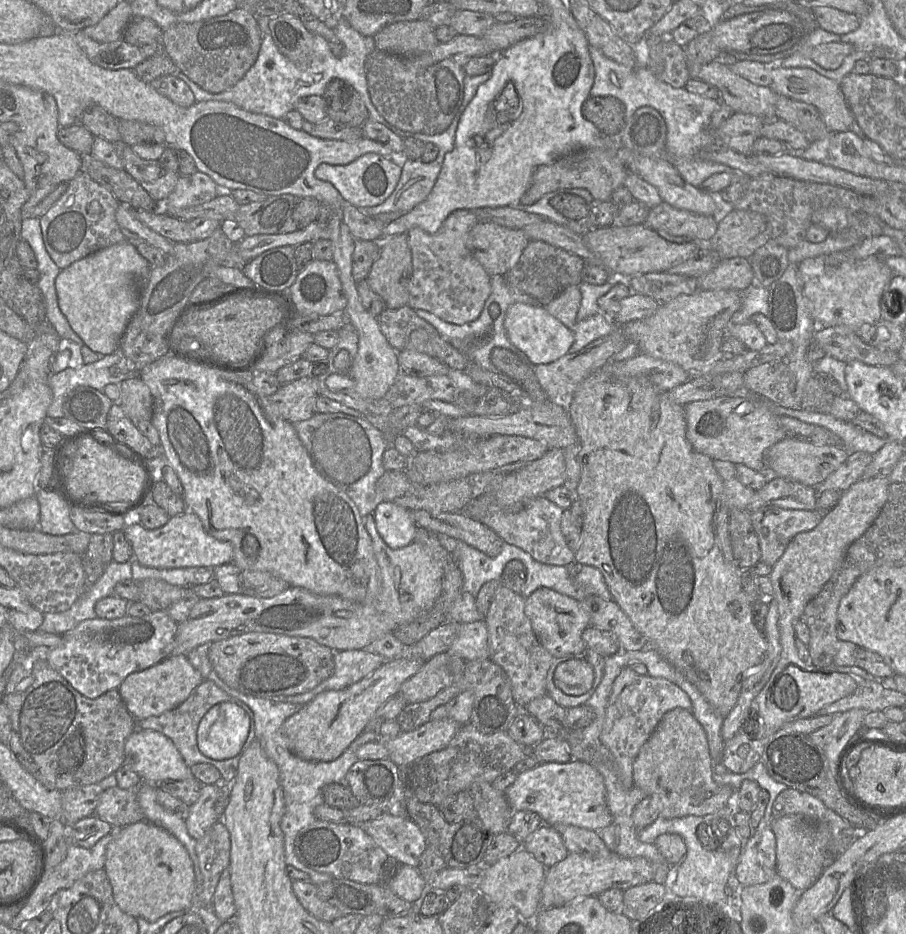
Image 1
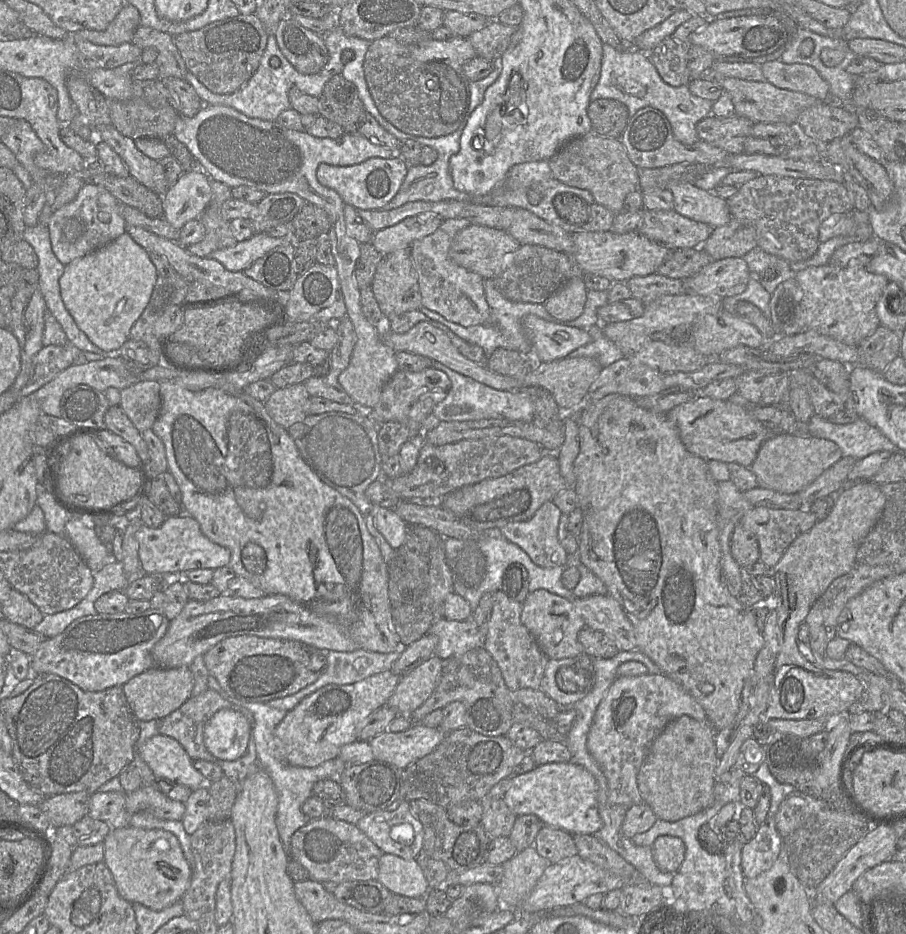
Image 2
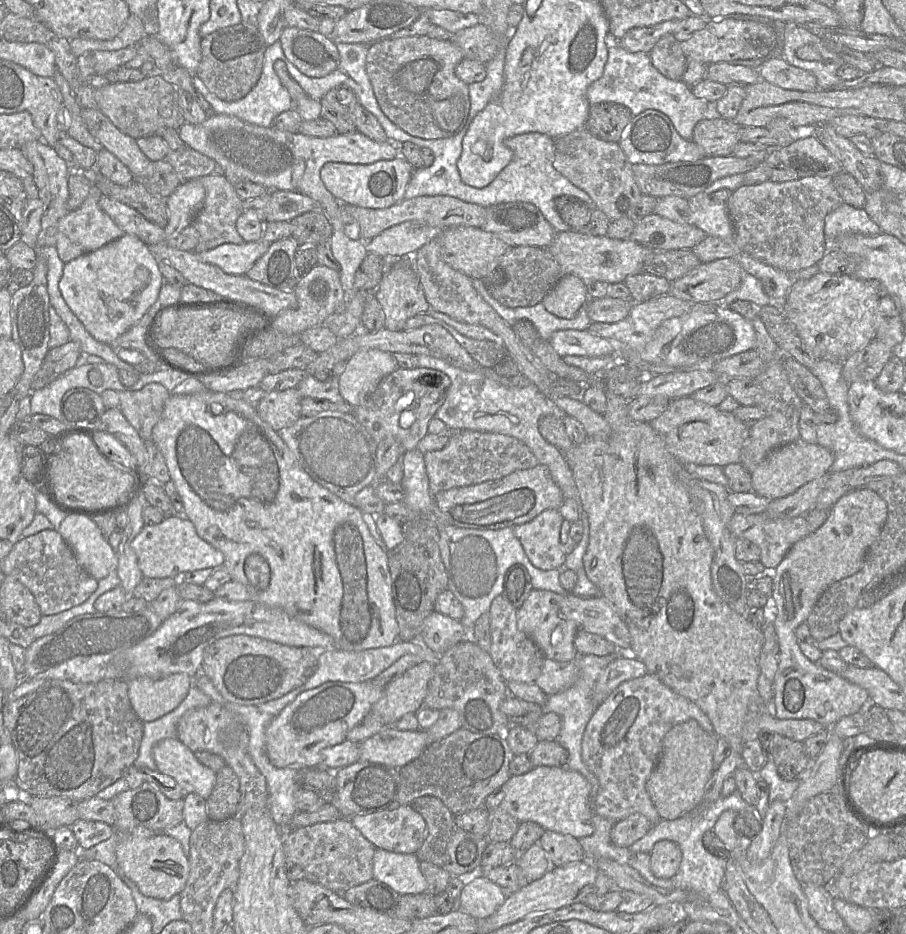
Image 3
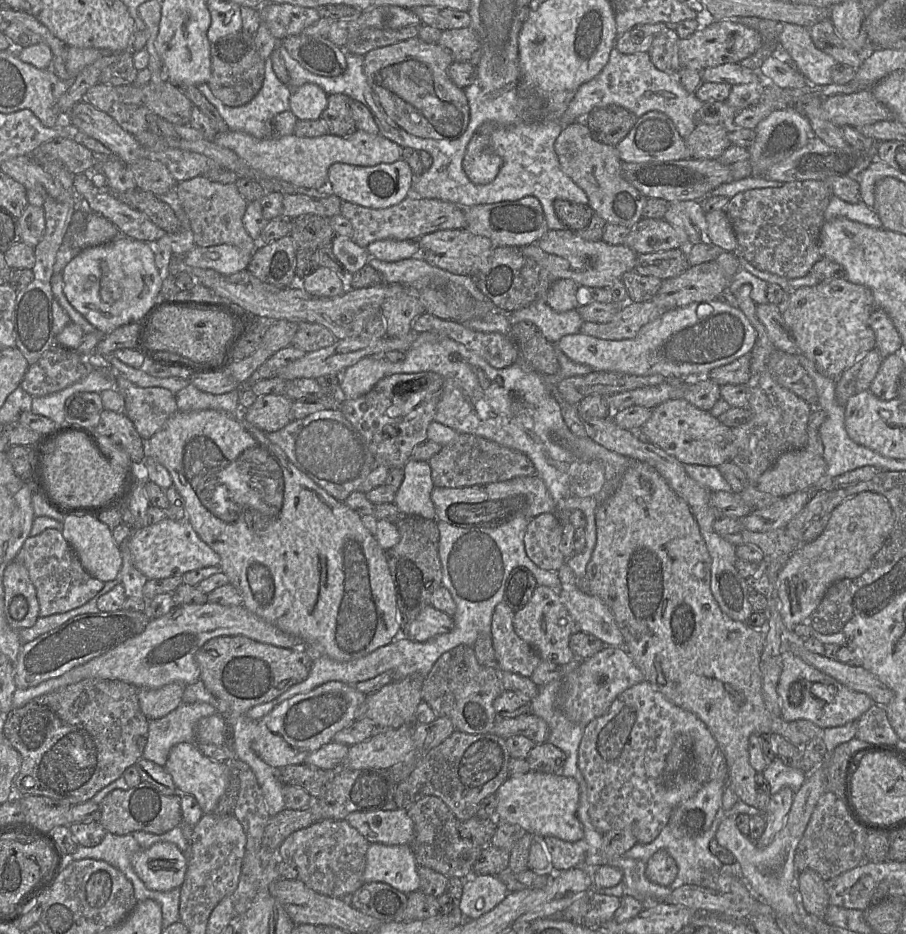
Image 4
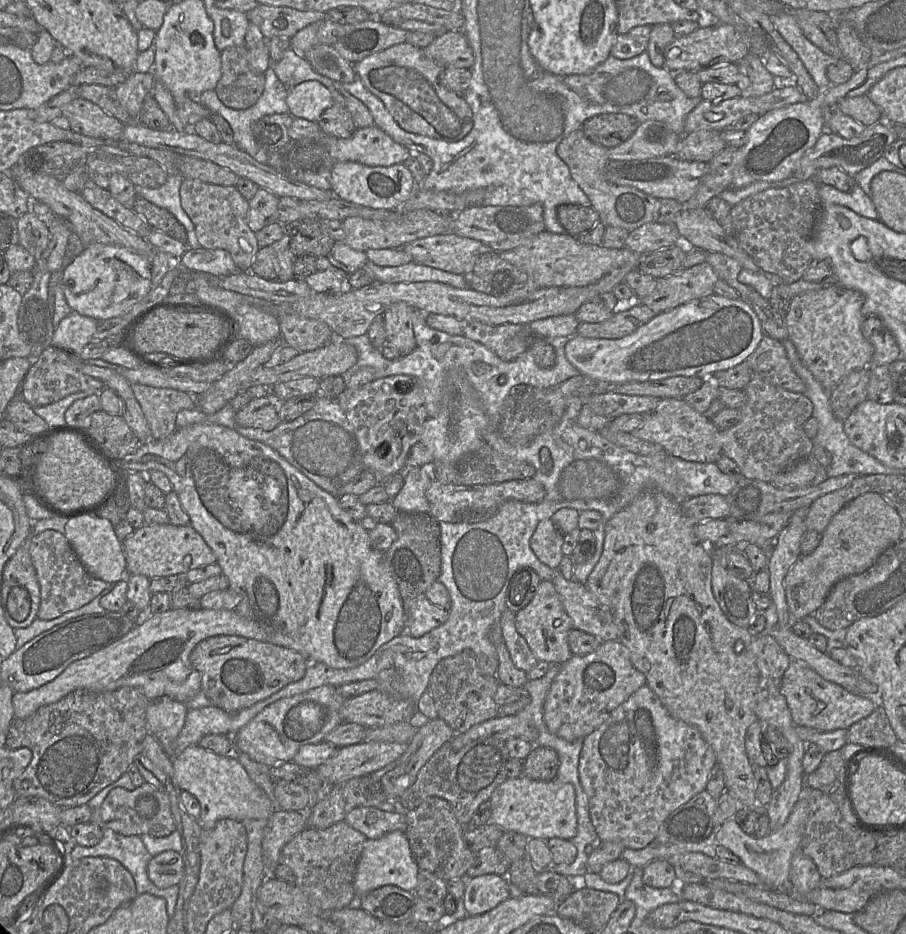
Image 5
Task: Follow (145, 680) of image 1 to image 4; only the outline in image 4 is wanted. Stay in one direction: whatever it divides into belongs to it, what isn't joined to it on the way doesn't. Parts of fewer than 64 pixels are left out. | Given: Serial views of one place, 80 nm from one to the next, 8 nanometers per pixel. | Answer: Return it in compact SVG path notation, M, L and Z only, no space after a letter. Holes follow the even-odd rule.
M173 682L160 688L138 688L138 701L143 714L148 720L165 717L182 703L185 685Z

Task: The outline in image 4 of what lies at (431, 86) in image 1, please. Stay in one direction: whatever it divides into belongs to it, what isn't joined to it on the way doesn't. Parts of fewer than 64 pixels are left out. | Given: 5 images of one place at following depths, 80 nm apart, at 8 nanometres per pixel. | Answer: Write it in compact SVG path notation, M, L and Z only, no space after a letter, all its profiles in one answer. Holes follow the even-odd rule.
M416 37L368 52L366 55L364 55L364 73L367 77L369 85L378 96L381 106L386 114L406 132L420 138L455 140L462 136L467 129L470 120L470 107L464 90L456 86L449 77L448 69L453 62L454 59L450 52L441 47L438 43L427 43Z

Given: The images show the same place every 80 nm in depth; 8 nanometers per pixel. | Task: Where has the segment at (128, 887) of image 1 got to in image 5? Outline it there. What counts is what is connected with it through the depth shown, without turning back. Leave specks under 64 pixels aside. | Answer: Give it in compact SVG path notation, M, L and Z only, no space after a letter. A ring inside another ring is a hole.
M164 851L150 860L147 867L148 877L160 889L180 883L184 876L184 860L181 853Z

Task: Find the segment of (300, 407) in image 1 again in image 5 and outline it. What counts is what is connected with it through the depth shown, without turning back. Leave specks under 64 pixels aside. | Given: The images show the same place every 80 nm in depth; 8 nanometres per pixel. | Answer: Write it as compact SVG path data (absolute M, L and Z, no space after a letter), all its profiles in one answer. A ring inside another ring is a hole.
M274 394L254 398L246 406L237 410L235 421L245 428L271 431L281 423L279 413L284 401Z

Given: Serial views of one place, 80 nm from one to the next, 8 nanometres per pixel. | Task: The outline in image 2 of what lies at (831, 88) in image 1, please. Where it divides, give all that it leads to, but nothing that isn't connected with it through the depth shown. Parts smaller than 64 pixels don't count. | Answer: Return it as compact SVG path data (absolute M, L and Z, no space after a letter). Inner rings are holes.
M779 60L761 65L765 80L777 88L801 92L821 101L831 98L829 84L815 68L806 64L785 64Z

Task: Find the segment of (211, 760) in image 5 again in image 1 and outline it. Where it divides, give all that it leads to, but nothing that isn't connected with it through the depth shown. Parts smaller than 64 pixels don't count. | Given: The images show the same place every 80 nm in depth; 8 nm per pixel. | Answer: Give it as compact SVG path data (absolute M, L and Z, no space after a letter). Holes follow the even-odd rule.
M137 728L126 740L124 752L123 766L136 772L145 783L195 778L174 743L161 732Z

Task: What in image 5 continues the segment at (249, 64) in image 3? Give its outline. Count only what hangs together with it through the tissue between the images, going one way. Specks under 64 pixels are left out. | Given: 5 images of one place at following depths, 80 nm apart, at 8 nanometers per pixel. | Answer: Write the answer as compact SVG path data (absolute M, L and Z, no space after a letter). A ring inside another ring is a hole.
M245 45L228 47L220 52L221 77L214 91L225 106L235 110L253 106L265 87L265 73L251 69L248 54Z

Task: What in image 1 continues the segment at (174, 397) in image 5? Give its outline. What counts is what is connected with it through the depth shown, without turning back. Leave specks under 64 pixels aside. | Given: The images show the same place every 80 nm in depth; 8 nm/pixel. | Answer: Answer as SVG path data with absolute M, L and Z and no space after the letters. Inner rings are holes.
M140 377L129 378L120 383L120 398L114 404L118 404L135 425L152 420L153 397Z

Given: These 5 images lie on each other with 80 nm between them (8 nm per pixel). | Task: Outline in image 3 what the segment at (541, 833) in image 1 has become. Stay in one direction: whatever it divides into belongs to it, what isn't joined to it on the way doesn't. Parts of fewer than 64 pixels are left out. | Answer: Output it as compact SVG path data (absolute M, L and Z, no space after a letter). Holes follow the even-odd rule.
M545 831L538 843L545 850L552 867L586 860L577 838L553 831Z

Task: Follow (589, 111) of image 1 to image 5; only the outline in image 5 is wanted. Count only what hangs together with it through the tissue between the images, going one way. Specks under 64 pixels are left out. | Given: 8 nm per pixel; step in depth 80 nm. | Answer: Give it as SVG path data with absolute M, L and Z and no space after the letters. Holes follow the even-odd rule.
M604 113L586 120L582 130L593 143L611 149L627 141L639 124L636 118L627 114Z

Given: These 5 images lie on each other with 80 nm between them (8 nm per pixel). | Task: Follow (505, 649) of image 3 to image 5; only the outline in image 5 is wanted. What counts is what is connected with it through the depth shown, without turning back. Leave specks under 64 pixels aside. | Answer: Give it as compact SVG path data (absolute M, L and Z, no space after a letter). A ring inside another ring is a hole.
M506 609L499 620L505 645L516 668L529 673L539 662L515 627L515 613Z

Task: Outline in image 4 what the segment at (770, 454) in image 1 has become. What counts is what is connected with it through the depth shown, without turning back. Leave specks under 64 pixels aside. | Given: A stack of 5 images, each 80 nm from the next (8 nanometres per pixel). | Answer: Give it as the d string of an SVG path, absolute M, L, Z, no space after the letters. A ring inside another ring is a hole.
M807 448L783 453L775 464L766 470L755 486L759 491L776 497L791 493L814 491L826 479L827 464L823 456Z

